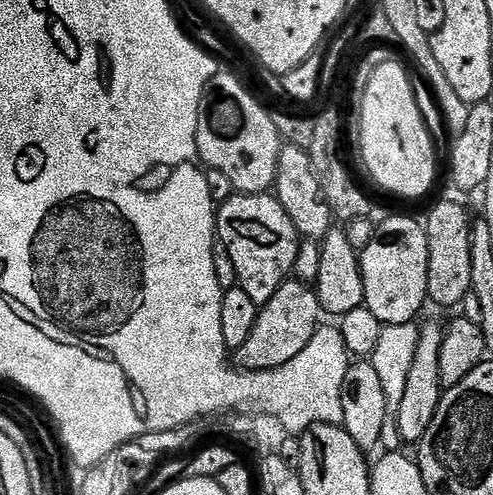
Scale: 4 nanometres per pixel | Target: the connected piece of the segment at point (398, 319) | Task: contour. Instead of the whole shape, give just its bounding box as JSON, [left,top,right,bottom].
[360,216,428,326]

